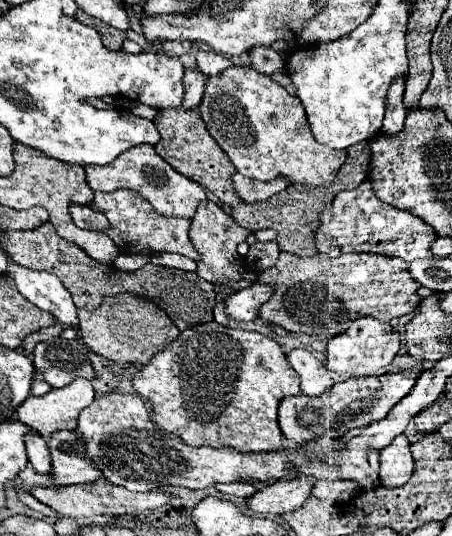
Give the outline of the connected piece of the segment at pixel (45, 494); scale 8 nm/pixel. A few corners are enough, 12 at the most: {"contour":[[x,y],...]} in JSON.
{"contour":[[106,479],[72,487],[34,487],[58,515],[140,515],[172,499],[132,493]]}

